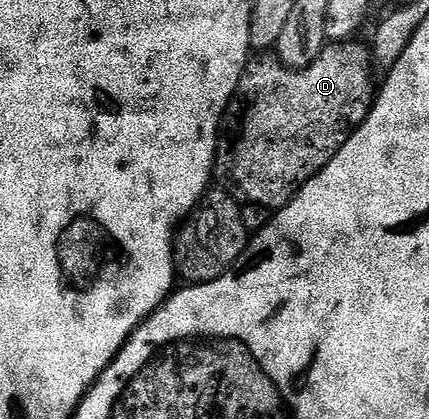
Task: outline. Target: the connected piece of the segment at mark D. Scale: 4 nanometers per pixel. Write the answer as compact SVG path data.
M357 39L326 44L325 50L319 55L319 59L315 59L315 63L311 63L311 67L307 67L306 69L289 69L276 55L254 56L246 63L243 75L239 79L239 87L235 91L232 102L225 109L225 116L221 122L221 131L217 138L216 180L220 182L228 193L233 194L238 202L246 205L262 205L270 209L270 211L281 209L316 173L321 173L323 167L327 167L327 163L331 163L331 159L341 150L343 143L347 143L350 135L365 122L367 115L373 110L375 100L373 69L375 70L375 62L370 50L366 46L364 49L357 42Z

